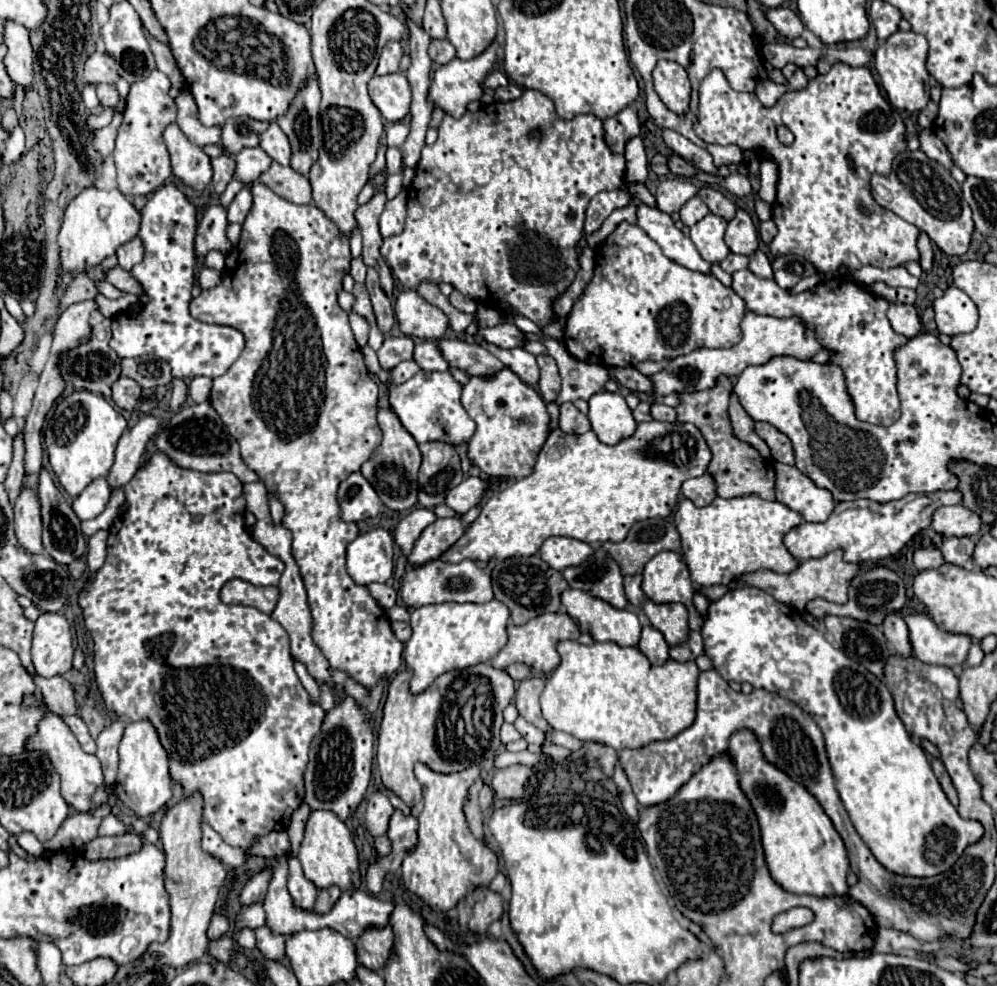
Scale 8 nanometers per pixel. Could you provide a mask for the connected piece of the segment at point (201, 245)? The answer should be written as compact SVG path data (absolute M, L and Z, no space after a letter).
M209 206L197 224L195 236L195 256L201 258L211 250L219 250L221 254L231 252L231 242L227 240L227 210L223 206Z

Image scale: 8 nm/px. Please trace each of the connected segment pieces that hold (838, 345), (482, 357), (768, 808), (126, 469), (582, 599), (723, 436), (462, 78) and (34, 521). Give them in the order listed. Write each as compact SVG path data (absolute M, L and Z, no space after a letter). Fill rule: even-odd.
M749 268L733 272L733 290L745 300L747 310L775 318L797 316L815 332L815 340L833 354L829 364L835 364L843 370L847 392L855 406L855 416L861 422L891 426L899 420L895 350L909 338L893 332L887 320L889 302L885 298L871 294L867 288L859 286L847 276L835 276L831 280L819 282L817 288L791 294L777 286L775 280L755 276Z
M439 338L437 348L451 368L463 370L467 376L491 378L505 366L479 344L469 344L457 338Z
M739 730L731 736L729 756L739 772L739 786L753 806L761 828L761 844L771 878L791 894L809 894L817 898L845 896L849 886L845 882L849 872L849 860L835 826L823 814L823 808L803 786L791 782L787 774L775 770L769 762L763 762L761 746L749 730ZM737 758L747 766L737 766Z
M143 416L131 430L127 430L117 444L115 462L107 474L107 482L111 490L125 486L141 466L141 456L145 452L147 442L159 430L159 420L155 416Z
M567 588L561 594L561 602L563 602L567 614L585 632L589 632L595 642L615 642L619 646L637 646L639 644L641 622L639 622L635 612L631 612L631 610L617 610L611 604L607 604L607 602L603 602L599 598L593 598L591 594L583 594L581 590L571 590L571 588Z
M719 378L719 382L711 390L701 390L695 394L679 394L681 404L675 408L677 410L677 420L679 422L691 422L695 424L707 446L713 452L713 460L709 464L709 474L717 482L717 494L721 498L735 498L735 496L747 496L747 494L757 494L763 500L775 500L775 468L767 464L761 454L749 446L747 442L741 442L735 438L727 414L729 406L729 396L731 396L733 384L729 378Z
M493 40L493 44L491 44L483 54L479 54L479 56L475 56L475 58L471 58L471 60L459 60L459 58L455 58L455 60L451 60L449 64L439 66L439 68L435 70L435 74L433 74L433 82L431 82L431 90L429 90L431 100L433 100L437 106L441 106L447 114L451 114L451 116L455 116L455 118L461 118L461 116L465 114L467 104L469 104L471 100L481 100L481 96L483 96L483 92L485 92L485 88L483 88L481 84L485 82L485 76L489 74L489 70L491 70L493 64L495 64L497 46L499 46L497 40Z
M25 488L15 500L15 534L19 546L29 554L45 554L41 544L41 514L35 492Z

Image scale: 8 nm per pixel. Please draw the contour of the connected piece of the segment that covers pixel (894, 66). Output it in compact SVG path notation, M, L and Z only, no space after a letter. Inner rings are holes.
M897 30L877 48L875 68L881 76L881 84L887 92L887 98L893 108L919 112L927 106L927 102L929 102L929 94L927 94L929 72L925 68L925 60L927 60L927 40L915 32Z

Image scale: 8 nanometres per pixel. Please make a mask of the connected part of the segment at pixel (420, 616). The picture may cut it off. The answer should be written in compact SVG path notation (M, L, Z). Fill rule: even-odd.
M491 600L487 604L449 602L415 608L409 622L413 634L403 648L405 664L413 672L409 690L419 694L445 672L465 670L469 666L489 662L507 644L507 620L509 608L499 600Z

